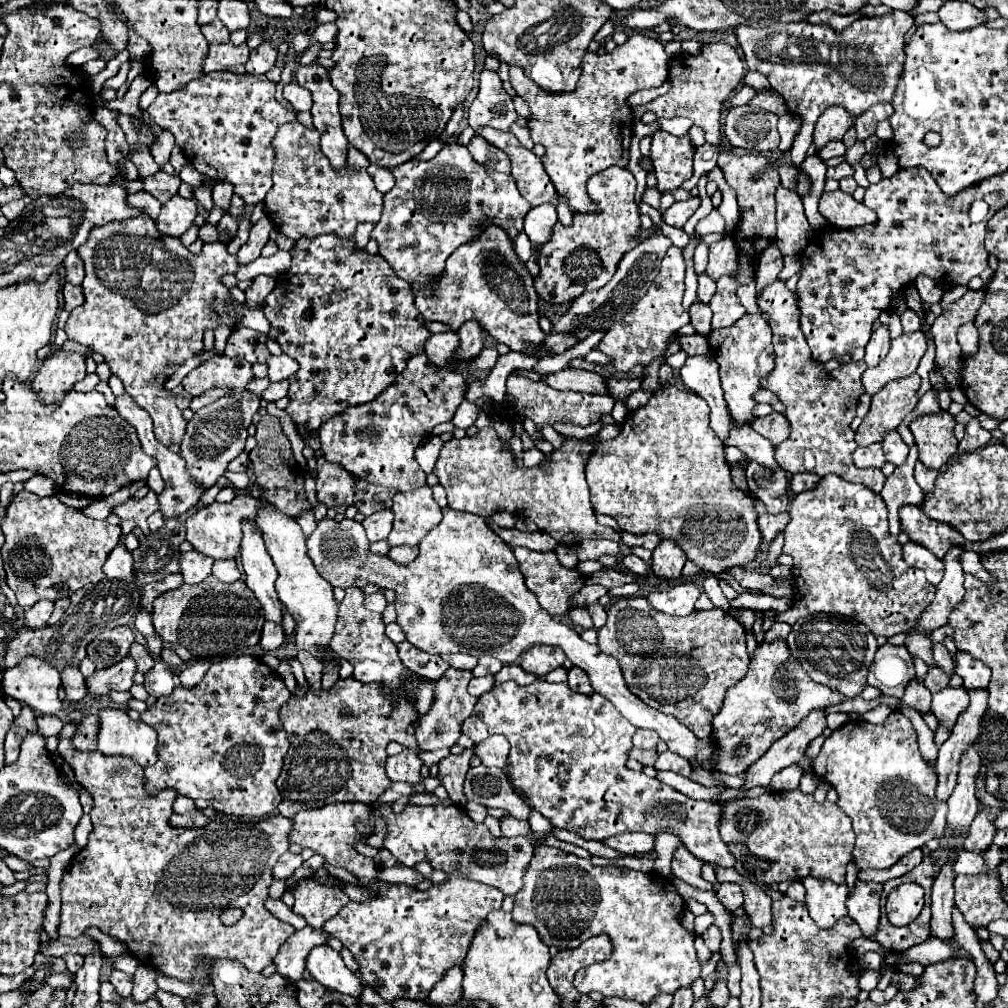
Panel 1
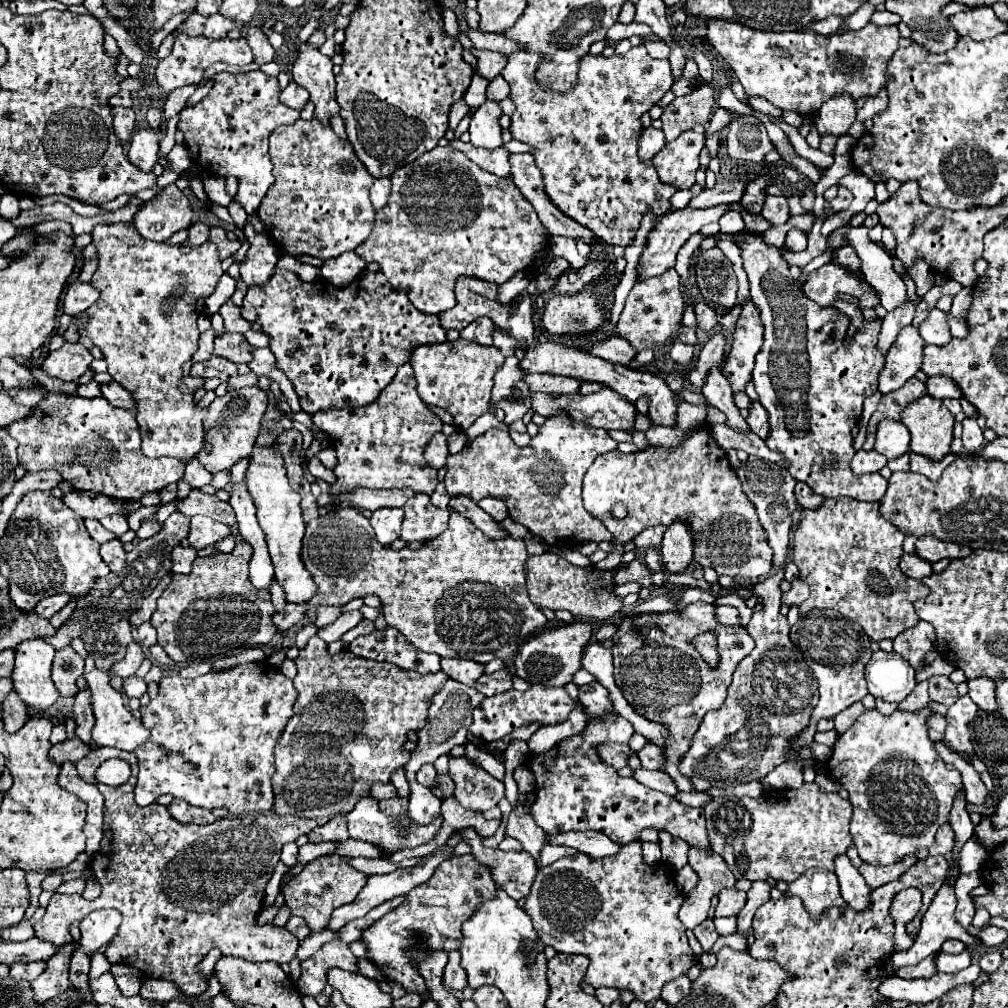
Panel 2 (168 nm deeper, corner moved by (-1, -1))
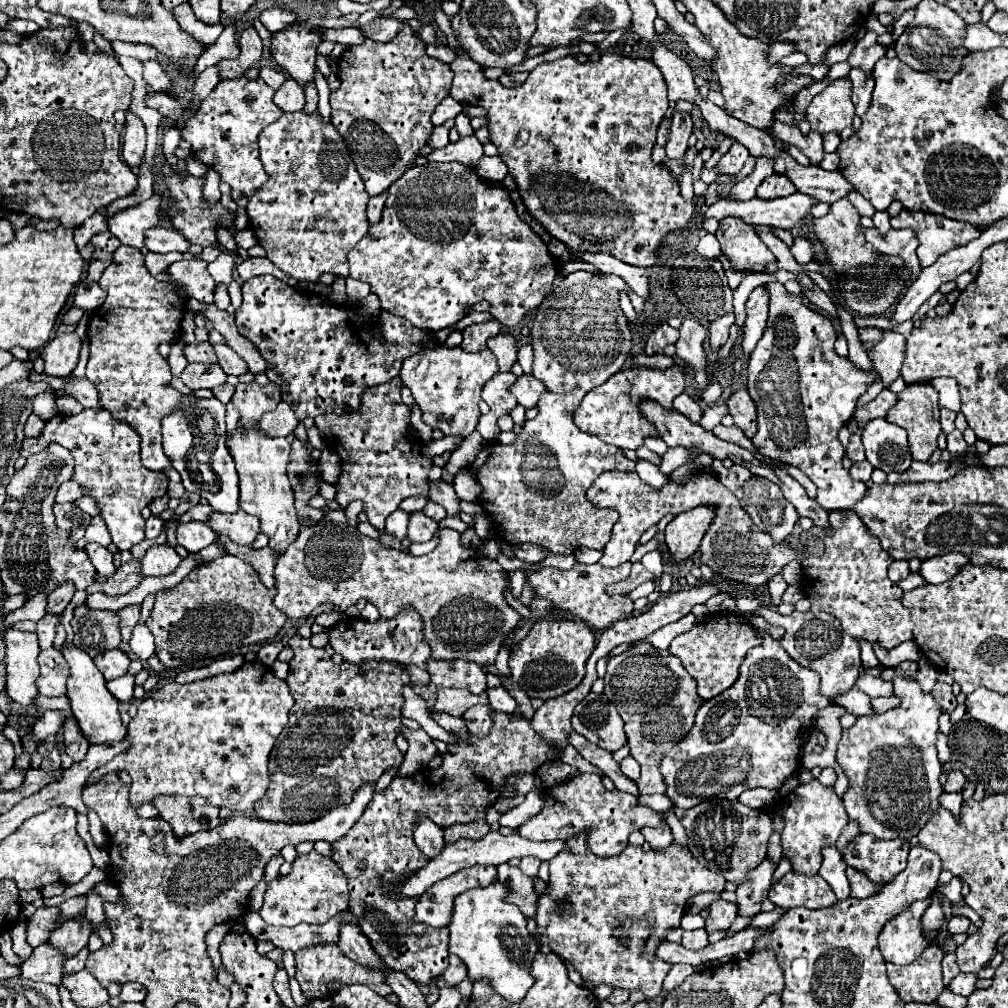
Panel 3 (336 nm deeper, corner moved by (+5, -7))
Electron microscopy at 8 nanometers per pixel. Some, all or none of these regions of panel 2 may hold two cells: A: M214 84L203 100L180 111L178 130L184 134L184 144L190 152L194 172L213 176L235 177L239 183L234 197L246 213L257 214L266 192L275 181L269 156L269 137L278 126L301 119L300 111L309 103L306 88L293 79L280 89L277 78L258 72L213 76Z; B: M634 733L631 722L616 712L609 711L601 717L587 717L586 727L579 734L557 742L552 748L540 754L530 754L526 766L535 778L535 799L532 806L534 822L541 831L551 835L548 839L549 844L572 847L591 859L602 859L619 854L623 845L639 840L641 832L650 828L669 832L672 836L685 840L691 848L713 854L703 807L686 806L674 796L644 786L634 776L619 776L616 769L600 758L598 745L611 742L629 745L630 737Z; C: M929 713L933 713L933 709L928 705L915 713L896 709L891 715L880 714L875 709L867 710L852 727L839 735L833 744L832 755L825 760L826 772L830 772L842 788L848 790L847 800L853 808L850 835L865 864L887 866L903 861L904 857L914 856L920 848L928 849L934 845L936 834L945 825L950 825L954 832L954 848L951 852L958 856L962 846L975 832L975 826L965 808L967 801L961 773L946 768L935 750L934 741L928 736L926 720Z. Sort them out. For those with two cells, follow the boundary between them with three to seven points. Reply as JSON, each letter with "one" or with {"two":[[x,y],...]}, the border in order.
{"A":{"two":[[281,89],[279,99],[289,107],[299,111]]},"B":{"two":[[551,835],[571,830],[594,830],[601,831],[622,845]]},"C":{"two":[[963,792],[954,800],[950,808],[948,814],[949,824]]}}

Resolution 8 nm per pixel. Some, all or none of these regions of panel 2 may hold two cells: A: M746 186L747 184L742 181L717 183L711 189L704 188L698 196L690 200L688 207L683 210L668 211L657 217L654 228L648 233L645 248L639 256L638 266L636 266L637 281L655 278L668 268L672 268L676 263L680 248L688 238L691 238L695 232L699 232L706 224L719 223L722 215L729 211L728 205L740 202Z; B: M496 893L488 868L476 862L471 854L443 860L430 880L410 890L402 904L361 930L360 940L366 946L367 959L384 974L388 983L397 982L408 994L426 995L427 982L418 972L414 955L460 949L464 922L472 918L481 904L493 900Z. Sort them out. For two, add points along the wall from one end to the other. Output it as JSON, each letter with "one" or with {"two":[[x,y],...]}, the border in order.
{"A":{"two":[[727,205],[719,204],[703,208],[687,207]]},"B":"one"}

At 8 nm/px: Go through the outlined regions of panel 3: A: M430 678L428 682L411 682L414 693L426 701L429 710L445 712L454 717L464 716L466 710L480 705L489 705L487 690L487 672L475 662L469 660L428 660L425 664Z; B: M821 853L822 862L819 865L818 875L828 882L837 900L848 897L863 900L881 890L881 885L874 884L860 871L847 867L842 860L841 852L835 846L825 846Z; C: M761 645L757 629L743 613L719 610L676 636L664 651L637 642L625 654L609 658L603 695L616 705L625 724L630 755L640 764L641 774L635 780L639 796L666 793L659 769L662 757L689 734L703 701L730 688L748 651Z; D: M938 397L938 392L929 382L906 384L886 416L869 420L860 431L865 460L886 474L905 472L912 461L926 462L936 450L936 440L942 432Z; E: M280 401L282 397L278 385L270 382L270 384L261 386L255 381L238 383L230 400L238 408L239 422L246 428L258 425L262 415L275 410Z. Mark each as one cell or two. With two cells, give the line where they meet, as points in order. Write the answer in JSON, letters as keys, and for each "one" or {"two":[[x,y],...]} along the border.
{"A":{"two":[[484,691],[475,694],[461,688],[443,687],[436,694],[436,703],[433,709]]},"B":{"two":[[846,866],[844,870],[849,883],[849,896]]},"C":{"two":[[667,649],[679,659],[681,665],[693,679],[697,694],[703,700]]},"D":{"two":[[885,417],[887,421],[899,425],[905,431],[910,455],[913,460]]},"E":"one"}

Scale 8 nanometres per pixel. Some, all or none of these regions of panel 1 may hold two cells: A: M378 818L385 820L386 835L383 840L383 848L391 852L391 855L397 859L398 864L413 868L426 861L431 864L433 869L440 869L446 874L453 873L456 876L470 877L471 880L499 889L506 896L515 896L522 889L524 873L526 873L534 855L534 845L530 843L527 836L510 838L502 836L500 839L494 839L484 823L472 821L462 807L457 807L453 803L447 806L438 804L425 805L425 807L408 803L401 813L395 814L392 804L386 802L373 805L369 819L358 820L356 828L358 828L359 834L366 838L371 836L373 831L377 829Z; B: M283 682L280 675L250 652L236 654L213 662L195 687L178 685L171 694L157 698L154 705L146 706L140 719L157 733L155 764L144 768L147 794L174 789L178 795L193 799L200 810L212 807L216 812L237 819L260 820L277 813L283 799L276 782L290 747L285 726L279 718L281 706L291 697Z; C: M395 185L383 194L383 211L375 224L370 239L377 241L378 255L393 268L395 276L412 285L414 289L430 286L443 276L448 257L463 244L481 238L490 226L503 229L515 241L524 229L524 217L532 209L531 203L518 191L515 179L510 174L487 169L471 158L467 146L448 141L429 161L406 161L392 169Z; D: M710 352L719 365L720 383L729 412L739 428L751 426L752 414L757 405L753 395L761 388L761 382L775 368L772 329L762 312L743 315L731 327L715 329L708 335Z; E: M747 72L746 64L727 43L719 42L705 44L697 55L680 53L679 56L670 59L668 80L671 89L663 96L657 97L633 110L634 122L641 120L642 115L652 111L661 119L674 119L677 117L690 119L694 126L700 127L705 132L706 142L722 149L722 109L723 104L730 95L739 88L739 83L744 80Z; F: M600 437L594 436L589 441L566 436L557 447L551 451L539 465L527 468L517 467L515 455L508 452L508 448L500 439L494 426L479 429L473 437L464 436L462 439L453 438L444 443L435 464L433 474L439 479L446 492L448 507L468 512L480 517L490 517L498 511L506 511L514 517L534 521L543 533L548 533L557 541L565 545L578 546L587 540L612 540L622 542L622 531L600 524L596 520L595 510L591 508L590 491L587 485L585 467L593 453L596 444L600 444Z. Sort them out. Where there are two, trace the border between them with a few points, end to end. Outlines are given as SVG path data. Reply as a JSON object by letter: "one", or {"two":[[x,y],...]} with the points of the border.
{"A":"one","B":"one","C":"one","D":"one","E":"one","F":"one"}

